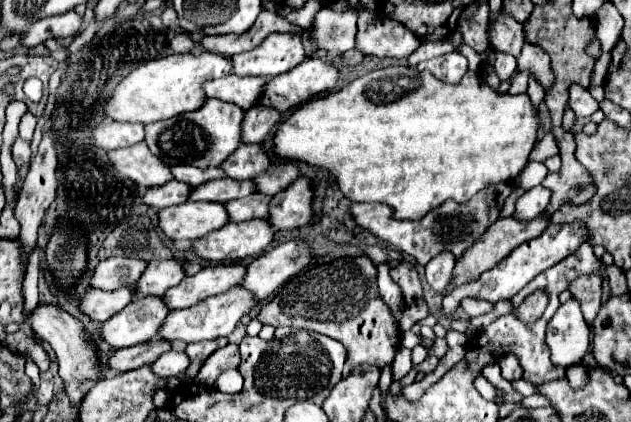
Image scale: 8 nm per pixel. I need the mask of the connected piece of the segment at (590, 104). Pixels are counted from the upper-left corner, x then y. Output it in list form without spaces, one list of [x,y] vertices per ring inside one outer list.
[[[577,84],[569,88],[568,105],[577,117],[590,117],[599,109],[598,102],[591,96],[589,90]]]

